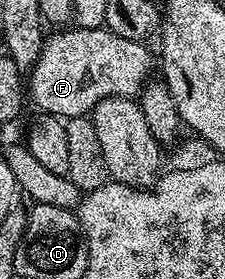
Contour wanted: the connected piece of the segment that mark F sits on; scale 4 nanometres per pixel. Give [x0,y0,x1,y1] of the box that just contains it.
[27,27,151,119]

